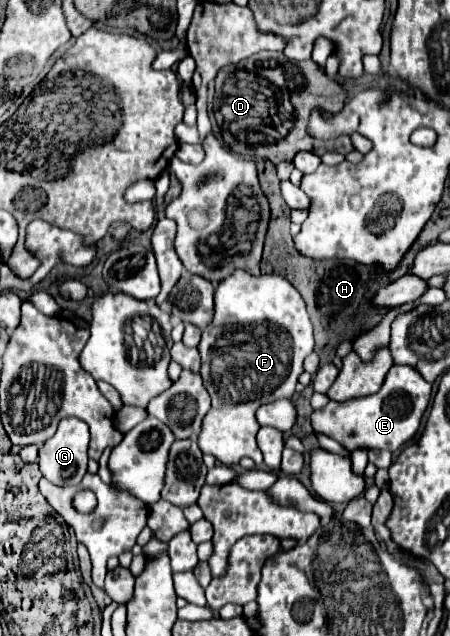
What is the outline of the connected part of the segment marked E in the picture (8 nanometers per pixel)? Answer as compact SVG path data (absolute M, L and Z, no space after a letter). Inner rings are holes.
M392 366L378 394L356 398L344 404L328 402L324 408L312 412L312 428L316 434L324 434L340 442L350 452L356 448L378 448L396 452L416 436L422 416L430 404L430 394L432 386L414 368Z

